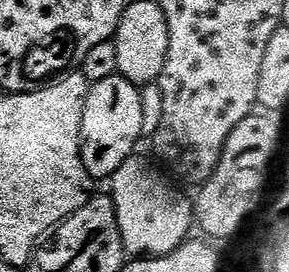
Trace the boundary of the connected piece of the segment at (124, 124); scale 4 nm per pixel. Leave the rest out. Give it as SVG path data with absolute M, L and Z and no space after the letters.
M119 73L91 85L82 121L82 159L91 179L113 179L117 170L127 160L135 157L137 150L134 149L137 148L138 141L143 141L144 138L144 108L140 108L141 99L141 89L133 86Z

